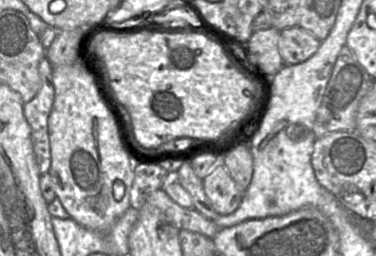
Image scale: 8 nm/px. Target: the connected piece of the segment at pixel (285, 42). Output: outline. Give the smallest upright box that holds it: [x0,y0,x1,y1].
[279,27,321,65]

